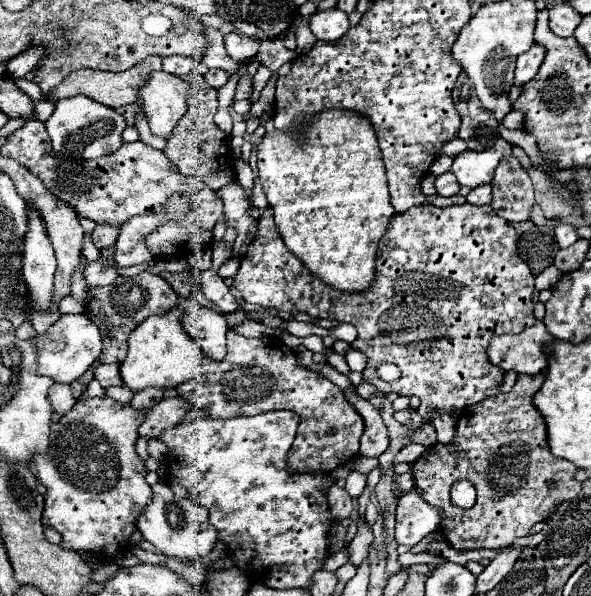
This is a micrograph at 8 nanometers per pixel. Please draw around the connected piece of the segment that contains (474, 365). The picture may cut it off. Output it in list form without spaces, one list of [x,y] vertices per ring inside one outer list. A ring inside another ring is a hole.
[[[422,204],[422,206],[414,206],[406,212],[400,212],[400,214],[394,214],[382,240],[378,242],[378,252],[376,252],[376,276],[374,276],[374,284],[366,290],[366,292],[340,292],[336,288],[330,288],[328,284],[324,284],[320,278],[312,276],[308,272],[308,268],[304,268],[304,264],[300,260],[296,260],[296,256],[292,256],[288,252],[288,248],[284,248],[284,242],[280,240],[280,234],[274,232],[274,214],[272,214],[272,208],[264,210],[264,214],[260,216],[258,220],[258,230],[256,230],[256,236],[254,240],[248,244],[248,250],[244,254],[244,258],[240,260],[240,270],[238,274],[234,276],[234,288],[238,288],[242,292],[242,298],[250,304],[258,304],[258,306],[264,306],[264,308],[274,308],[274,310],[294,310],[294,312],[302,312],[302,314],[310,314],[310,316],[316,316],[316,318],[330,318],[330,320],[338,320],[338,322],[348,322],[352,326],[356,326],[358,330],[358,340],[352,344],[354,348],[358,348],[362,354],[366,354],[368,358],[368,366],[366,370],[362,372],[362,378],[372,382],[378,390],[382,392],[398,392],[402,396],[418,396],[420,398],[420,416],[422,418],[428,418],[428,412],[432,408],[436,408],[438,412],[440,410],[448,410],[448,412],[454,412],[454,410],[464,410],[488,396],[494,396],[496,392],[500,392],[500,384],[502,384],[502,376],[504,372],[500,372],[500,368],[496,368],[494,364],[488,362],[488,356],[486,356],[486,348],[490,344],[490,340],[494,336],[500,336],[500,334],[520,334],[524,328],[532,326],[536,322],[534,318],[534,302],[532,302],[532,292],[534,292],[534,274],[530,272],[530,266],[518,256],[516,252],[516,242],[518,242],[518,234],[514,230],[514,226],[510,222],[506,222],[504,218],[500,218],[490,204],[486,206],[472,206],[472,204],[462,204],[462,206],[446,206],[446,208],[438,208],[434,204]],[[382,362],[392,362],[400,368],[402,376],[394,382],[384,382],[380,376],[378,376],[378,366]]]

